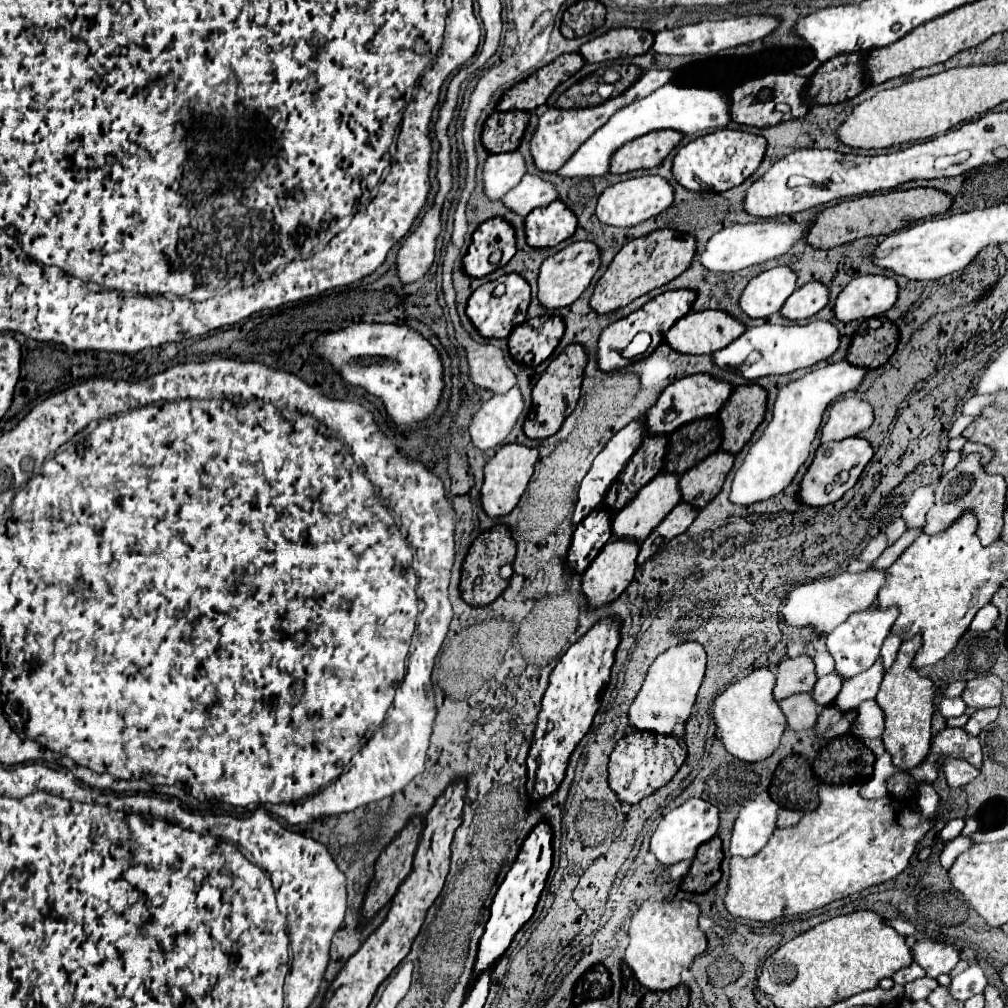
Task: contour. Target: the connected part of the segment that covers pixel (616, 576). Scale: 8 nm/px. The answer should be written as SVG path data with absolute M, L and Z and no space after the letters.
M612 538L600 550L600 554L592 560L592 564L588 566L588 570L582 576L582 592L588 598L592 608L618 598L628 588L628 584L632 582L634 572L638 568L638 564L636 564L638 550L640 550L640 542L626 542L626 538Z

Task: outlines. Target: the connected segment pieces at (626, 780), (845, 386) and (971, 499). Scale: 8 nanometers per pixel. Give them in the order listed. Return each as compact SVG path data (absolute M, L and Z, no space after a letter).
M636 730L624 736L622 740L618 740L614 752L610 754L608 782L622 802L636 804L642 798L666 786L672 780L672 776L680 770L684 760L686 760L686 742L682 742L682 738L672 736L672 734L668 736L650 734L650 730L648 732Z
M838 362L816 368L804 378L786 384L778 392L778 398L774 402L772 422L766 426L762 438L750 448L748 456L734 476L730 500L740 506L750 506L754 502L768 500L790 486L790 482L810 456L810 446L818 434L818 428L822 426L826 408L842 394L856 390L862 384L866 372L868 368L860 368L850 362Z
M968 454L960 460L960 464L944 474L936 486L936 504L934 508L926 514L926 534L938 534L950 522L960 518L966 510L974 510L978 518L978 536L982 546L992 544L996 538L1000 538L1002 532L1002 514L1004 514L1004 504L1006 504L1006 480L1002 476L990 476L986 474L984 466L980 464L980 454Z

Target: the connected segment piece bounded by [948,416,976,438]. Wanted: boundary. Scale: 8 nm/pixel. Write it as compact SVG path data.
M958 416L958 418L954 420L954 424L952 424L952 428L948 430L948 436L950 436L950 438L960 436L974 420L976 420L976 416Z

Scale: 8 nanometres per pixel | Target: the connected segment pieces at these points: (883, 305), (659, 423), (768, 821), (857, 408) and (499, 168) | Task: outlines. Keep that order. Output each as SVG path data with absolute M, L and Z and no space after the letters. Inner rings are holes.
M864 274L854 278L838 296L834 314L842 322L880 316L898 300L898 284L884 274Z
M694 374L694 376L680 378L678 382L670 384L662 392L658 402L646 412L648 434L670 434L672 430L680 428L686 422L692 422L692 420L704 418L704 416L714 416L726 404L726 398L730 398L730 394L732 394L732 384L722 382L722 380L714 378L714 376ZM668 416L672 416L672 422L666 422Z
M766 792L750 800L740 810L734 824L732 844L730 844L732 856L750 858L752 854L758 854L758 850L766 846L766 842L770 840L770 834L774 834L776 830L778 810L780 806Z
M844 396L828 410L828 420L822 428L822 442L840 442L858 436L874 422L872 406L856 396Z
M518 150L490 154L484 166L484 194L490 200L500 200L506 192L518 186L524 174L526 160Z

